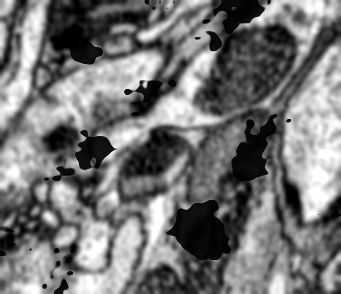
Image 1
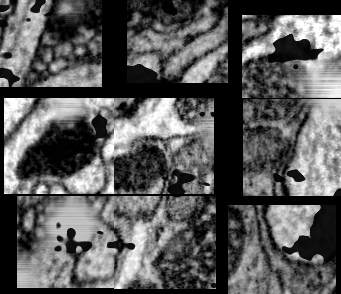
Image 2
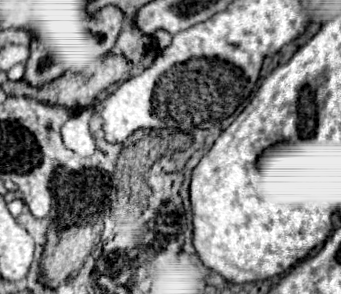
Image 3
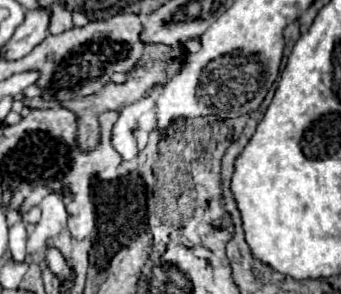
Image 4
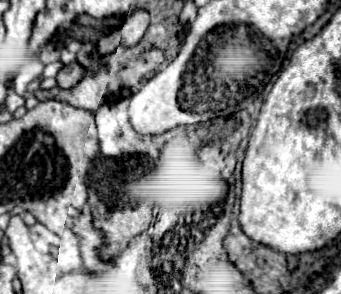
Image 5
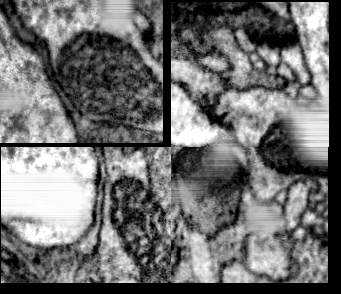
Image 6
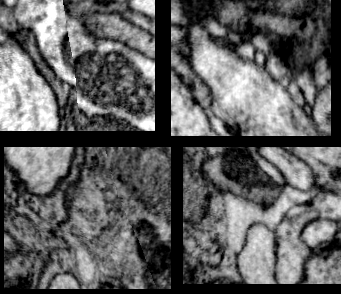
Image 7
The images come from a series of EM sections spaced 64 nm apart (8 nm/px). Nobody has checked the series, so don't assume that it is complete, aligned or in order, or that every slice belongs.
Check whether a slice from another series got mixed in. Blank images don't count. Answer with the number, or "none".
none

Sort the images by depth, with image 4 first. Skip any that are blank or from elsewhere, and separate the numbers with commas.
4, 3, 5, 6, 2, 1, 7

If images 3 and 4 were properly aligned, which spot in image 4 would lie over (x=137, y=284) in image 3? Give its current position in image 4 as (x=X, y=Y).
(x=204, y=289)

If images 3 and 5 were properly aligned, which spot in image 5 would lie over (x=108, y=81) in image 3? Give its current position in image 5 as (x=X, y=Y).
(x=139, y=74)

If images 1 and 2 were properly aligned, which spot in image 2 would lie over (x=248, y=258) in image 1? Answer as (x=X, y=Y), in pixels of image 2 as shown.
(x=245, y=282)

